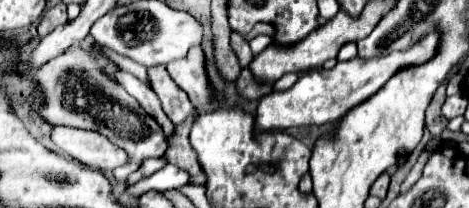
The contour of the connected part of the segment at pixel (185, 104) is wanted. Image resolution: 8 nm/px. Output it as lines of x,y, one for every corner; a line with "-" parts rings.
164,65
162,67
150,67
148,75
150,75
150,81
152,81
152,89
158,93
166,115
176,125
180,125
186,117
196,117
198,115
198,111
190,103
186,91
182,91
174,83
174,79
170,79
170,75
168,75
168,71
166,71

